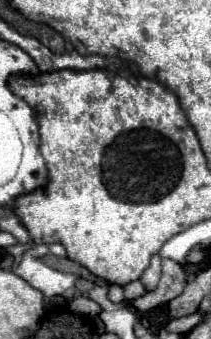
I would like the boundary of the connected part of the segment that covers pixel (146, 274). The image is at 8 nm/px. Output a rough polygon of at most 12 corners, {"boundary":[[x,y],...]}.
{"boundary":[[151,257],[141,283],[147,291],[157,287],[161,277],[161,257]]}

